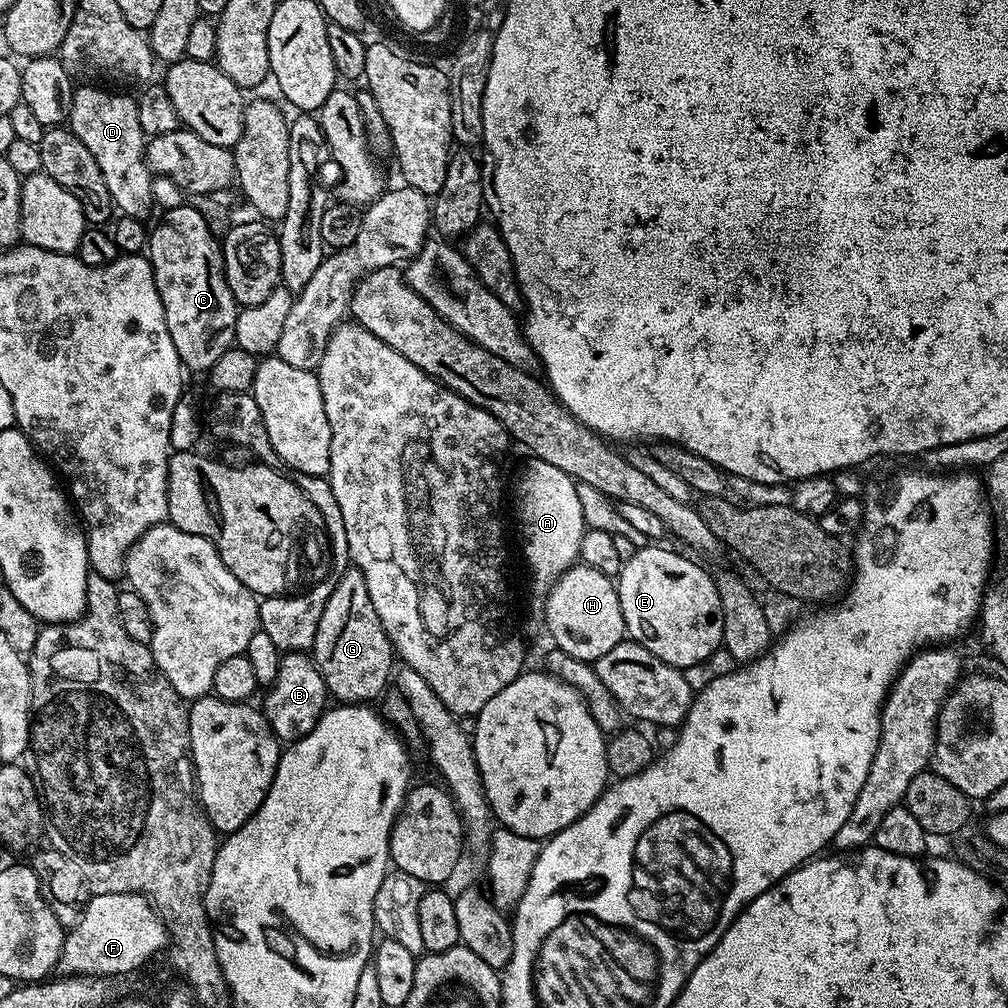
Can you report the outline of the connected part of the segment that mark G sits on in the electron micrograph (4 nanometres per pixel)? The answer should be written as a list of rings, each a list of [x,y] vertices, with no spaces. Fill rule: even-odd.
[[[349,566],[335,577],[332,593],[322,610],[322,618],[318,618],[318,634],[312,643],[310,655],[328,687],[329,697],[336,702],[372,702],[393,679],[392,643],[378,618],[378,610],[374,610],[374,602],[370,602],[366,578],[362,578],[355,566]]]

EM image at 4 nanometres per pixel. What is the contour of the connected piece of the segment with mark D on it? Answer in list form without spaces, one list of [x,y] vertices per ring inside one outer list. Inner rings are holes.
[[[77,87],[72,93],[66,124],[73,134],[82,138],[86,150],[94,154],[94,162],[98,162],[98,170],[102,170],[102,178],[106,178],[106,190],[110,190],[115,211],[120,216],[147,221],[147,216],[154,212],[154,173],[146,159],[146,137],[142,122],[138,122],[136,100],[120,92],[107,92],[104,88]]]

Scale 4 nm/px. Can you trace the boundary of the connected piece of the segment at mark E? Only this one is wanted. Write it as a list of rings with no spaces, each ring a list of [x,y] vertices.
[[[664,546],[637,548],[634,558],[623,561],[620,575],[615,581],[618,590],[618,602],[622,606],[624,631],[636,643],[646,646],[654,658],[662,658],[670,666],[689,670],[695,664],[708,660],[717,651],[721,651],[724,635],[722,634],[722,602],[718,598],[716,581],[713,573],[707,572],[700,564],[691,560],[691,555],[683,556],[680,552],[671,552]]]

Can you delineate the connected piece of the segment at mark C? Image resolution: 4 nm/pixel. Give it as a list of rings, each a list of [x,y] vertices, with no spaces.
[[[179,204],[177,208],[169,208],[161,215],[164,217],[161,218],[160,225],[154,230],[152,228],[147,237],[146,255],[152,263],[154,282],[162,298],[166,330],[170,330],[170,339],[174,341],[174,350],[178,350],[181,364],[189,373],[206,374],[212,369],[214,362],[218,362],[218,358],[222,358],[222,354],[233,347],[238,305],[226,282],[221,241],[210,234],[203,211],[199,207],[191,208],[190,204]]]

